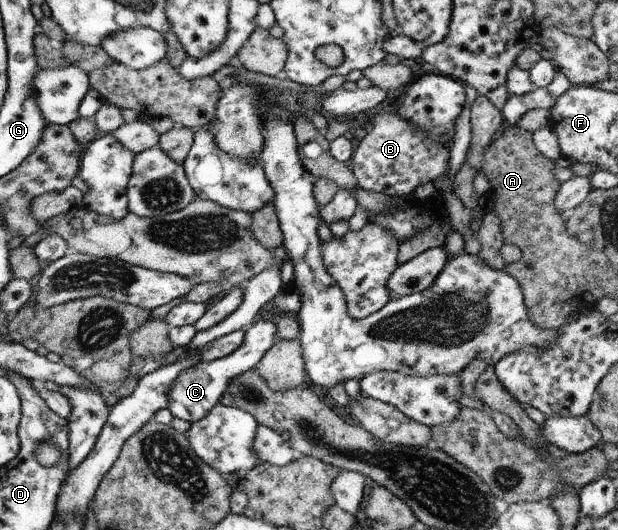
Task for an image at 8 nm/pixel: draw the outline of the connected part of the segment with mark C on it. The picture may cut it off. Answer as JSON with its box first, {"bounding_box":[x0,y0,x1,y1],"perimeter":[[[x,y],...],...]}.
{"bounding_box":[168,320,279,424],"perimeter":[[[258,320],[255,322],[247,332],[244,332],[242,346],[239,346],[237,350],[221,359],[200,361],[177,376],[168,393],[169,413],[172,417],[187,421],[189,424],[199,421],[218,403],[220,396],[226,393],[229,380],[248,369],[253,369],[277,340],[279,340],[277,330],[272,321]]]}

